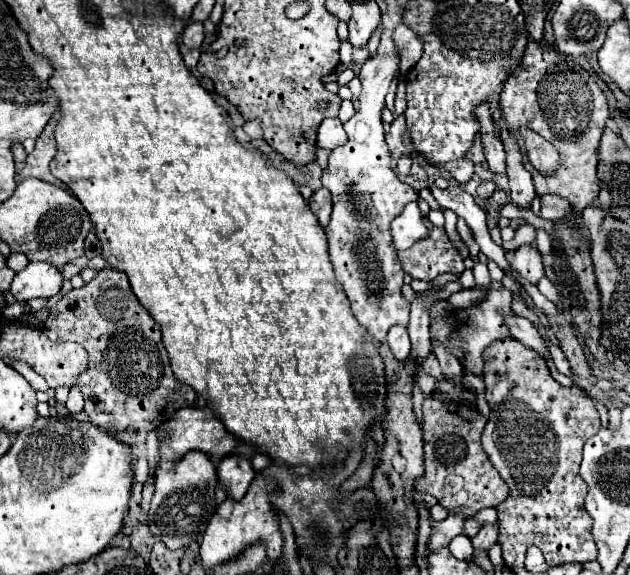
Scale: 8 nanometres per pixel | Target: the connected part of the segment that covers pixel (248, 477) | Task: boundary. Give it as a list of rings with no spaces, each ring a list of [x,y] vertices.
[[[243,455],[241,457],[223,457],[221,463],[217,465],[217,477],[227,487],[229,497],[241,499],[247,493],[255,477],[255,471],[251,467],[251,459]]]

